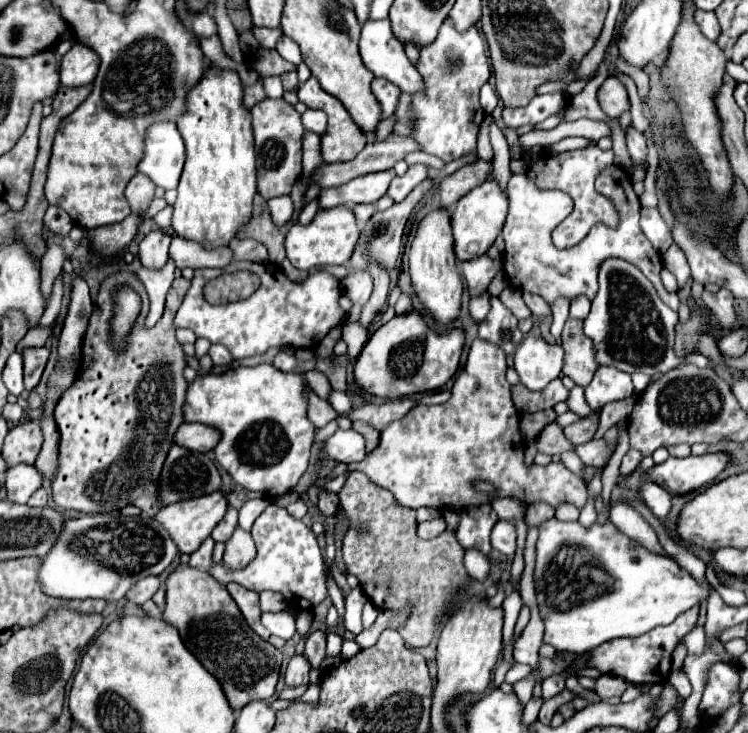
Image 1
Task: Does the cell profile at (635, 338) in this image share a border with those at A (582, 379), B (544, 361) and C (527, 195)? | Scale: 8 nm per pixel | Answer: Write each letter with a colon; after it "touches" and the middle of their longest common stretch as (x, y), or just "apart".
A: touches (591, 342)
B: apart
C: touches (640, 271)

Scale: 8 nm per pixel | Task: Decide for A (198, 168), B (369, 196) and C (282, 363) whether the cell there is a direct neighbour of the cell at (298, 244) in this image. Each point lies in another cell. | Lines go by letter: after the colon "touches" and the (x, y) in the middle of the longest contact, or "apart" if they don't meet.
A: apart
B: touches (335, 207)
C: apart

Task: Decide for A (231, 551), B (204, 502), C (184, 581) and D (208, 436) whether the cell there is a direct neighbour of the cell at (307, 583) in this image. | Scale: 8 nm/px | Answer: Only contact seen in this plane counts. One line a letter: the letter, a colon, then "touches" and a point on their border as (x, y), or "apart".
A: touches (249, 563)
B: touches (200, 545)
C: touches (208, 573)
D: apart

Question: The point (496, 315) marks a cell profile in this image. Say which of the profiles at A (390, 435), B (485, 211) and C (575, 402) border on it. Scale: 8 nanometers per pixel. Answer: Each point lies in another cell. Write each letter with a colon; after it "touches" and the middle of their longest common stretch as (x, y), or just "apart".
A: touches (492, 343)
B: apart
C: apart

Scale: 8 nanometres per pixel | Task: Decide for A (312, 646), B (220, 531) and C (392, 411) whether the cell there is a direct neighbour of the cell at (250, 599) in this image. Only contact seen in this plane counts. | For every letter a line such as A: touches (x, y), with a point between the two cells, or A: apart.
A: apart
B: apart
C: apart

